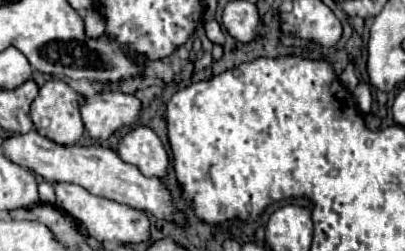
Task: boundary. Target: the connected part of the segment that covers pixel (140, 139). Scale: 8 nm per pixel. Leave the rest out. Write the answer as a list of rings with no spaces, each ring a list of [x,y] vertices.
[[[138,126],[128,132],[118,146],[118,154],[124,162],[136,166],[144,176],[164,178],[168,172],[168,154],[154,130]]]

